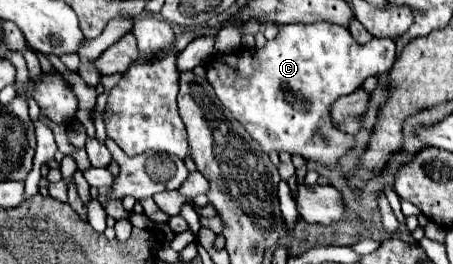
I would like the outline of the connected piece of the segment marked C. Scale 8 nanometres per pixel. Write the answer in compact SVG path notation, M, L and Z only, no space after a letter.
M329 22L315 24L283 24L275 40L263 48L247 48L235 54L215 56L207 62L207 80L221 98L221 104L233 114L233 118L251 134L265 154L289 152L299 154L307 162L337 170L341 158L353 150L355 138L341 132L331 118L331 106L337 98L353 92L365 78L391 70L395 62L395 42L391 38L373 38L369 44L357 44L345 26L333 26Z

